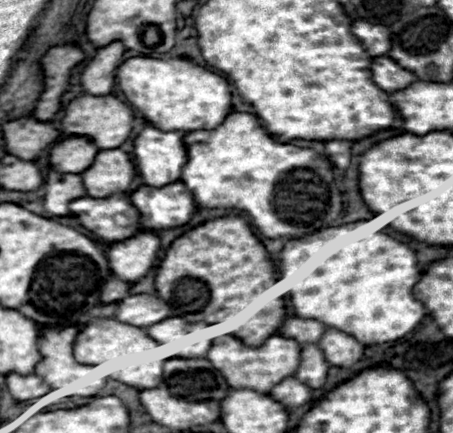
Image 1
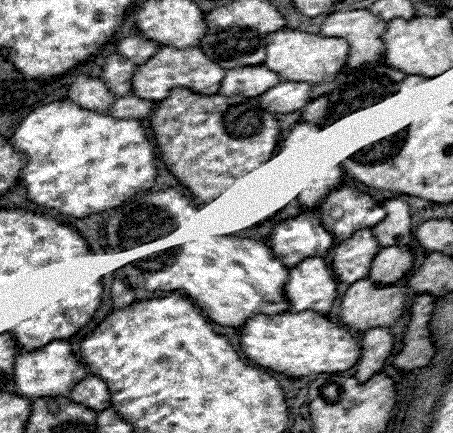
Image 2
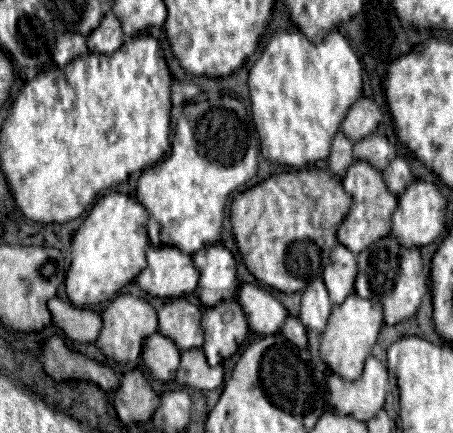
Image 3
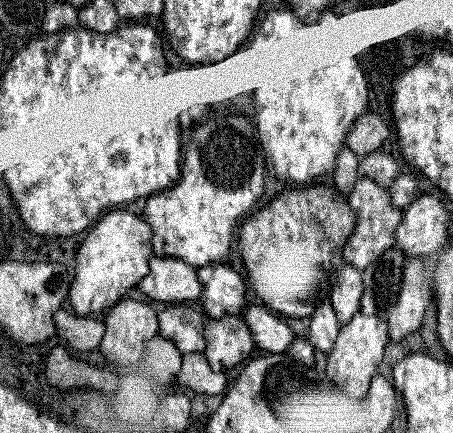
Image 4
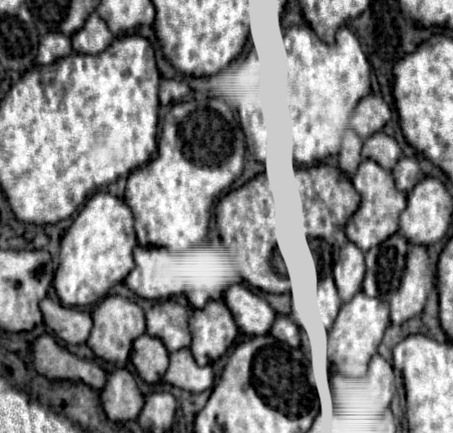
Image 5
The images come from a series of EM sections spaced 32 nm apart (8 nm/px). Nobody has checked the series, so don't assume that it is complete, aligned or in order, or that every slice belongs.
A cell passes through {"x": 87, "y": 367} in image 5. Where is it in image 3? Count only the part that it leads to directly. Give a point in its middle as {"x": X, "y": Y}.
{"x": 63, "y": 365}

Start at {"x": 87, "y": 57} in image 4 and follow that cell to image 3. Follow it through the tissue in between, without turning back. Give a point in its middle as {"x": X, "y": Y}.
{"x": 72, "y": 131}

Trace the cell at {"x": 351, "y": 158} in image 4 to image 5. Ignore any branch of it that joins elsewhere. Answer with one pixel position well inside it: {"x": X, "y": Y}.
{"x": 350, "y": 158}

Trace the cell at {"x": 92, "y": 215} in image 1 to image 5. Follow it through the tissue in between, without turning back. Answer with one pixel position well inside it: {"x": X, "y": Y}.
{"x": 214, "y": 329}

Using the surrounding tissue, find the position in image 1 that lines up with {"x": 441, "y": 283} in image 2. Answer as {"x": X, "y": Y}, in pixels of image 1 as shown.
{"x": 25, "y": 128}

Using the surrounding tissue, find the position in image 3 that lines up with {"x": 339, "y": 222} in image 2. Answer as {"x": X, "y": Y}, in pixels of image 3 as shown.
{"x": 219, "y": 317}

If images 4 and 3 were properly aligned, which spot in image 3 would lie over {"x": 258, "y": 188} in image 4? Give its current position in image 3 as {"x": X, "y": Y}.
{"x": 251, "y": 167}

